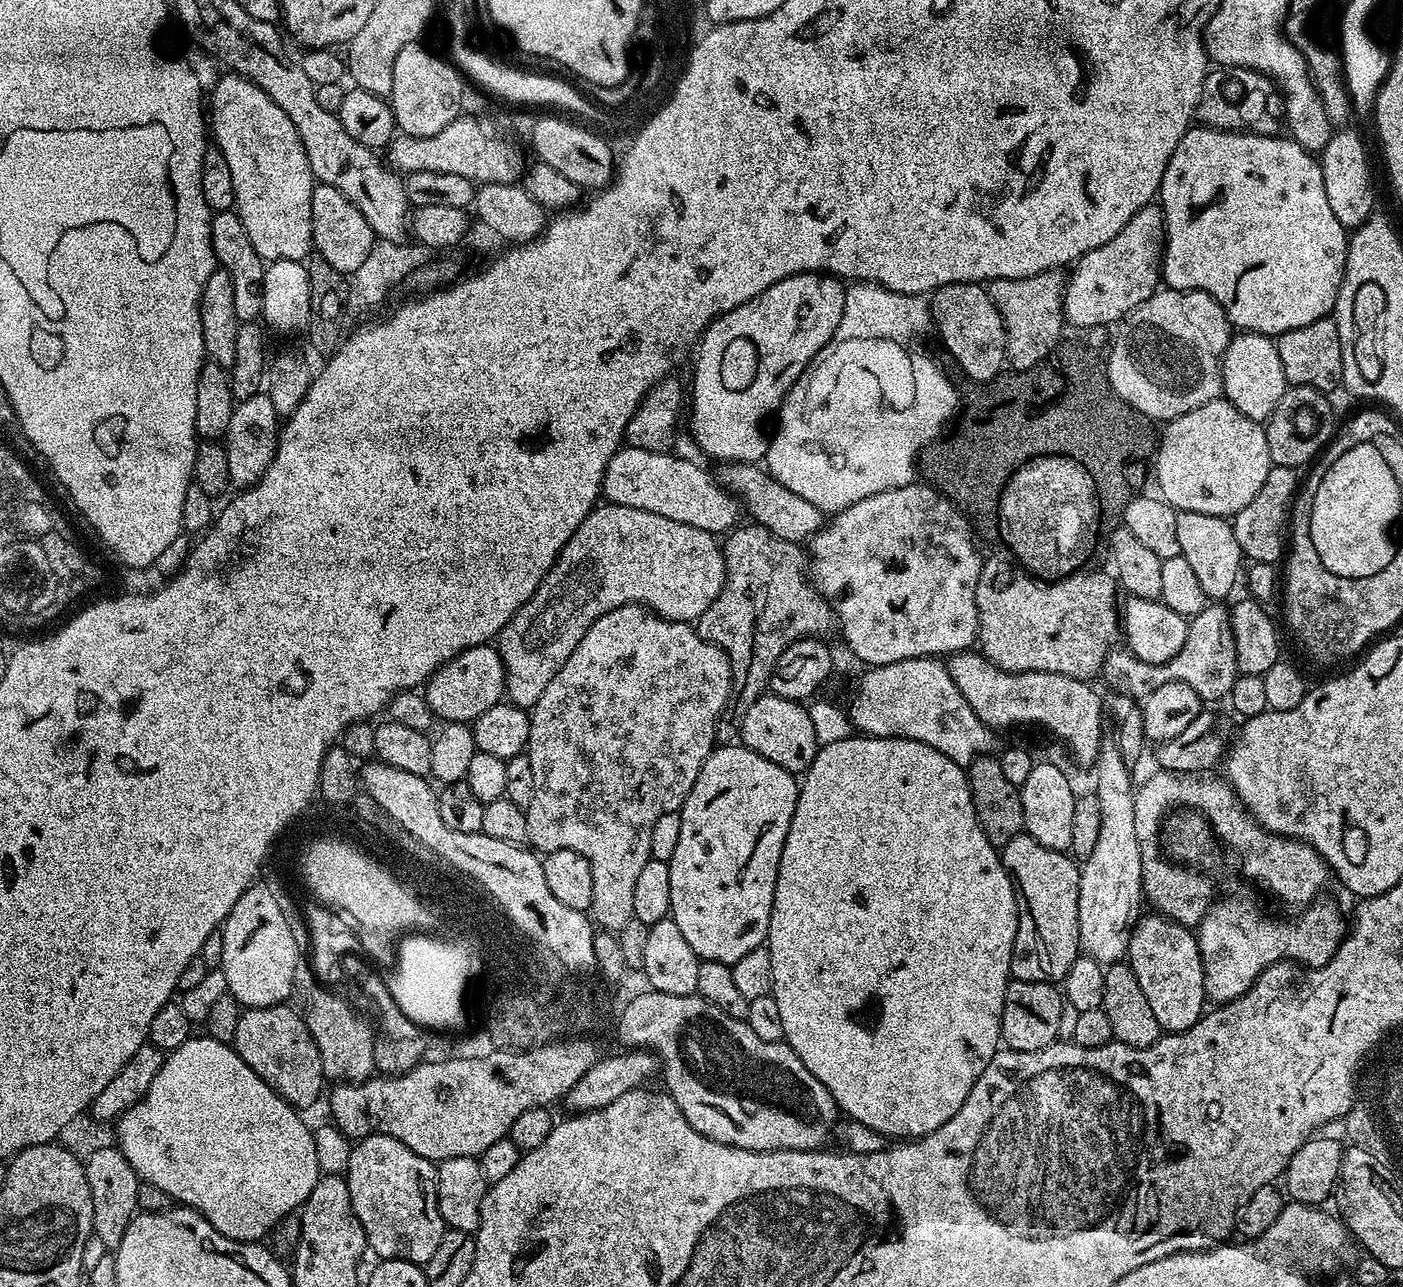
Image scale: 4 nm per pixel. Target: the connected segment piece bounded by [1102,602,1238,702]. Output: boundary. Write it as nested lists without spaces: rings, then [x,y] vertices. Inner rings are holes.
[[[1212,602],[1199,614],[1191,617],[1188,620],[1188,633],[1186,642],[1182,642],[1182,650],[1178,650],[1178,654],[1165,664],[1147,664],[1127,650],[1109,652],[1102,667],[1105,682],[1113,684],[1124,696],[1143,698],[1158,690],[1158,686],[1166,686],[1166,682],[1181,680],[1186,682],[1186,686],[1194,686],[1194,694],[1198,694],[1201,701],[1223,701],[1234,686],[1238,675],[1232,614],[1227,607],[1224,607],[1223,603]]]

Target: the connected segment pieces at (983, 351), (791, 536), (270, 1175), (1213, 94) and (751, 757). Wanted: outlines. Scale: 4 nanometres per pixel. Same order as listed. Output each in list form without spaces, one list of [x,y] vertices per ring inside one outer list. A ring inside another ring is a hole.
[[[983,283],[947,284],[930,296],[934,332],[940,335],[944,348],[964,374],[985,377],[999,367],[1000,356],[1006,349],[1006,330],[998,306],[990,298]]]
[[[724,462],[719,465],[718,479],[727,492],[731,492],[746,509],[755,523],[761,524],[770,534],[778,534],[778,538],[786,538],[786,542],[803,545],[809,541],[826,523],[826,513],[818,510],[814,502],[806,502],[806,498],[794,494],[794,490],[786,490],[782,482],[769,476],[759,463],[734,464]]]
[[[207,1034],[193,1035],[182,1046],[178,1046],[173,1052],[167,1053],[164,1057],[162,1070],[158,1070],[158,1078],[150,1082],[150,1090],[135,1104],[130,1110],[126,1110],[120,1115],[118,1123],[115,1125],[116,1132],[120,1135],[118,1147],[126,1162],[136,1171],[137,1176],[145,1184],[153,1184],[166,1194],[170,1194],[177,1205],[186,1208],[195,1208],[201,1216],[222,1234],[231,1240],[243,1240],[245,1242],[260,1242],[264,1235],[275,1226],[279,1220],[284,1220],[288,1215],[295,1213],[304,1207],[306,1198],[310,1198],[310,1190],[320,1181],[322,1175],[318,1166],[318,1150],[314,1148],[313,1131],[303,1122],[301,1113],[287,1104],[236,1052],[232,1044],[223,1044],[214,1037]]]
[[[1237,68],[1234,76],[1240,83],[1240,100],[1231,100],[1224,89],[1223,74],[1225,75],[1220,70],[1209,71],[1208,77],[1202,82],[1202,94],[1196,107],[1195,119],[1205,128],[1255,130],[1261,136],[1277,135],[1284,120],[1284,95],[1277,89],[1274,81],[1252,68]]]
[[[743,743],[720,744],[713,748],[706,758],[686,802],[680,808],[682,830],[678,833],[678,847],[674,849],[672,857],[667,860],[670,870],[670,906],[672,907],[670,918],[674,922],[678,922],[678,930],[682,930],[686,942],[690,942],[694,954],[701,960],[713,960],[730,966],[734,962],[738,962],[738,958],[750,954],[750,950],[761,947],[767,941],[770,910],[774,902],[774,886],[782,858],[782,846],[786,842],[786,834],[790,830],[790,818],[794,818],[794,806],[798,802],[799,793],[798,780],[793,773],[782,770],[782,766],[774,766],[774,762],[762,758],[762,754],[758,754],[754,750],[745,748]]]

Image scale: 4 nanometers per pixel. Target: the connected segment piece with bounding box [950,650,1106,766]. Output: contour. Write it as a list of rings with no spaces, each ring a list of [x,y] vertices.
[[[976,650],[957,652],[951,657],[954,686],[966,698],[970,710],[978,714],[987,728],[1016,728],[1019,724],[1037,724],[1068,747],[1080,764],[1095,765],[1100,741],[1105,739],[1104,704],[1087,680],[1075,680],[1053,672],[1007,672],[991,664]]]

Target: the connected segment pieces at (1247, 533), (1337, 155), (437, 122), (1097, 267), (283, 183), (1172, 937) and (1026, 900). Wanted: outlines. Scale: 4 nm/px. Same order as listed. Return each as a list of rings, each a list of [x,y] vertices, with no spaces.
[[[1274,466],[1270,474],[1266,474],[1266,482],[1262,482],[1262,490],[1258,490],[1258,494],[1254,494],[1254,499],[1236,513],[1232,520],[1234,538],[1238,538],[1238,546],[1249,561],[1279,565],[1285,559],[1292,500],[1296,496],[1297,487],[1297,469]]]
[[[1344,126],[1339,130],[1333,131],[1330,142],[1319,153],[1320,169],[1322,178],[1326,186],[1326,198],[1330,201],[1330,210],[1334,210],[1334,218],[1342,222],[1345,230],[1355,230],[1361,224],[1368,221],[1369,216],[1373,215],[1376,204],[1376,196],[1372,193],[1372,168],[1368,165],[1368,152],[1364,149],[1364,140],[1356,132],[1351,132],[1351,127]]]
[[[417,42],[402,46],[402,51],[398,53],[398,58],[394,62],[394,86],[390,103],[392,113],[396,119],[396,127],[405,136],[417,136],[418,138],[430,138],[430,134],[438,134],[438,130],[443,130],[445,126],[450,126],[462,114],[460,108],[464,104],[464,84],[465,77],[462,75],[455,63],[443,60],[440,56],[435,56],[428,48],[423,48],[423,43]]]
[[[1153,202],[1138,210],[1138,214],[1134,214],[1134,218],[1130,218],[1130,222],[1126,222],[1126,226],[1122,226],[1122,230],[1118,230],[1110,242],[1106,242],[1106,246],[1098,246],[1075,261],[1072,276],[1070,272],[1064,286],[1065,320],[1076,330],[1087,330],[1099,324],[1115,325],[1161,287],[1163,259],[1164,212],[1159,203]]]
[[[224,74],[212,88],[212,100],[210,96],[210,136],[230,166],[236,195],[234,211],[242,218],[254,250],[266,262],[307,261],[313,251],[314,177],[302,138],[282,106],[245,76]]]
[[[1159,914],[1141,915],[1132,930],[1126,962],[1134,970],[1134,978],[1138,978],[1138,983],[1146,993],[1146,1002],[1150,1002],[1150,1011],[1154,1013],[1154,1018],[1158,1018],[1158,1026],[1165,1033],[1192,1028],[1194,1022],[1198,1022],[1204,1015],[1206,1011],[1204,971],[1193,929],[1184,928],[1178,922],[1168,920]]]
[[[1021,834],[1010,838],[1000,852],[1000,862],[1016,890],[1018,930],[1012,947],[1011,975],[1026,982],[1059,985],[1081,955],[1078,934],[1080,869],[1068,852],[1050,850],[1042,842]]]

